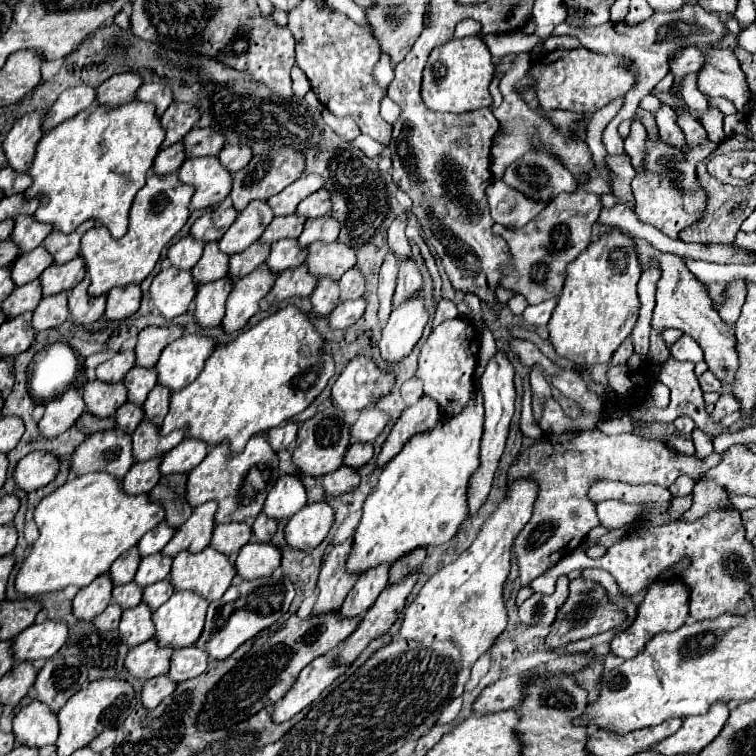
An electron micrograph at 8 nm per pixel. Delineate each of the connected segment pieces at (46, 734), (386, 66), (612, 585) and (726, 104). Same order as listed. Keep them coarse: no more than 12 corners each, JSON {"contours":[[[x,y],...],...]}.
{"contours":[[[36,699],[16,713],[14,737],[44,747],[58,739],[58,717]],[[386,53],[380,55],[374,79],[386,87],[394,79],[394,67]],[[586,569],[584,577],[598,581],[610,595],[620,595],[612,575]],[[710,99],[708,105],[720,109],[724,115],[736,113],[728,99]]]}

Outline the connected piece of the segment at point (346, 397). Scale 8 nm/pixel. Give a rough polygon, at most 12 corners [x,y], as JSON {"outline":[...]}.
{"outline":[[354,357],[332,387],[342,411],[362,411],[394,387],[394,373]]}

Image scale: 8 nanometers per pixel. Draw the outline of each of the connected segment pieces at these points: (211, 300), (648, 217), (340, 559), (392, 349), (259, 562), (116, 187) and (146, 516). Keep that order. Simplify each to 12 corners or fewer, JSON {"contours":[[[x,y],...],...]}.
{"contours":[[[232,279],[204,283],[196,293],[196,321],[218,327]],[[704,139],[676,149],[644,143],[632,181],[636,215],[670,239],[702,219]],[[350,541],[330,549],[312,615],[340,611],[358,581],[346,573]],[[422,291],[392,309],[382,357],[404,359],[422,337],[428,311]],[[246,543],[240,579],[270,577],[280,565],[272,543]],[[92,103],[40,139],[26,197],[114,237],[158,155],[152,103]],[[106,471],[34,511],[16,591],[90,585],[164,507]]]}

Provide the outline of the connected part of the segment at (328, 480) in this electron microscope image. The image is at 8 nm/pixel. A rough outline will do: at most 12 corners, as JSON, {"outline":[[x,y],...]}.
{"outline":[[342,465],[324,477],[328,495],[354,491],[358,469]]}

